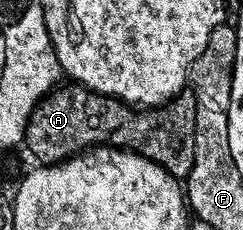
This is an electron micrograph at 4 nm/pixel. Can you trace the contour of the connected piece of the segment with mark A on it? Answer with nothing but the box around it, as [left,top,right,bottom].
[23,84,198,178]

